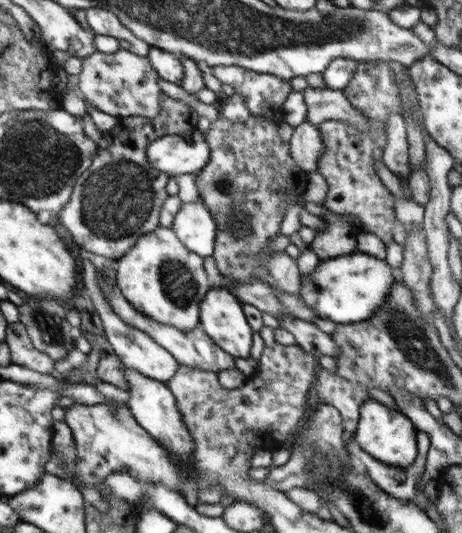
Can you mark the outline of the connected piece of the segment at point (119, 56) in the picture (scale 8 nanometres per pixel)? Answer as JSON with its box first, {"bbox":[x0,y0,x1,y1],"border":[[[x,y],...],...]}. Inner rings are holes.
{"bbox":[79,49,160,119],"border":[[[120,49],[112,54],[96,51],[82,59],[83,67],[79,74],[79,95],[87,102],[97,107],[98,110],[111,114],[117,118],[132,115],[153,119],[160,114],[160,93],[158,87],[159,74],[153,69],[146,56],[138,56],[133,49]]]}

